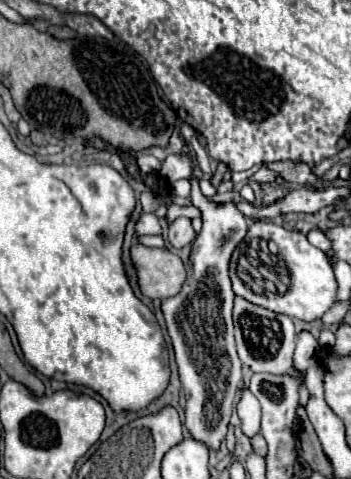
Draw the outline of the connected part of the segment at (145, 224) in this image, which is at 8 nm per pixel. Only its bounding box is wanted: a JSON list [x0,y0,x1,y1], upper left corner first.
[135,214,161,236]

